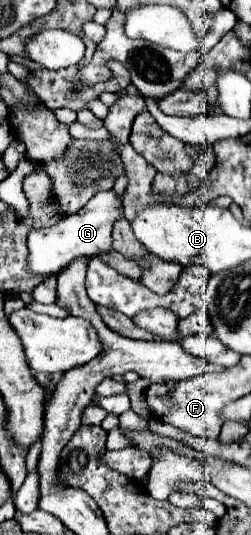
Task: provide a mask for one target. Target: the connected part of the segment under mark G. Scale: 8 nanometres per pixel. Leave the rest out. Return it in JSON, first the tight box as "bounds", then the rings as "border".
{"bounds":[29,188,123,274],"border":[[[113,188],[107,192],[97,194],[93,200],[89,200],[81,212],[67,216],[59,224],[43,230],[31,230],[29,234],[29,268],[35,274],[55,274],[63,266],[67,266],[73,258],[87,256],[91,258],[93,254],[99,252],[109,252],[113,250],[111,246],[111,226],[123,212],[123,202],[121,194],[117,194]]]}

